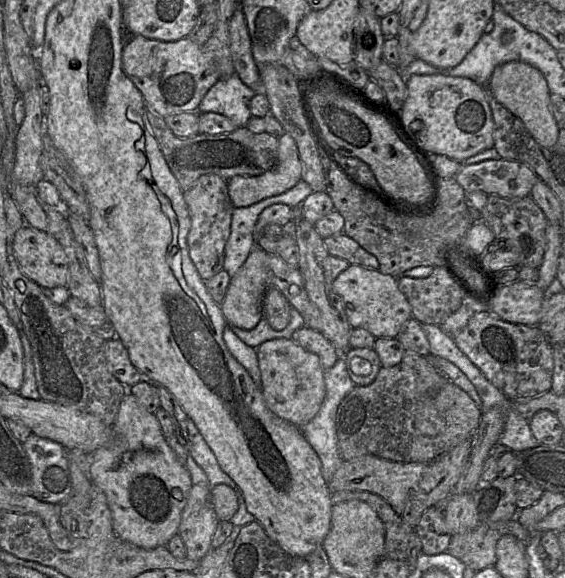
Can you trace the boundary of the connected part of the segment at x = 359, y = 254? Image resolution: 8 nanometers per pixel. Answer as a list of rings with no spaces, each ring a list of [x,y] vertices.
[[[344,232],[329,236],[323,239],[323,241],[330,255],[344,259],[352,265],[360,265],[368,269],[378,270],[379,262],[377,258]]]

